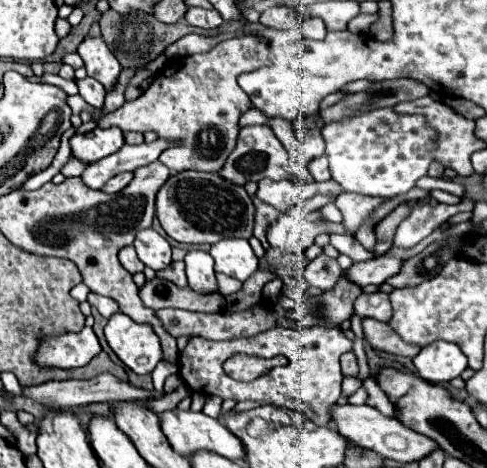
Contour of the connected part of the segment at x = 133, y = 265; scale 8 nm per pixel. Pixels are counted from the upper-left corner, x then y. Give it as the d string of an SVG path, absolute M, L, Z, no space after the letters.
M127 245L119 251L119 261L121 265L129 271L129 273L137 273L137 271L143 271L145 265L141 263L141 259L135 255L135 247L133 245Z

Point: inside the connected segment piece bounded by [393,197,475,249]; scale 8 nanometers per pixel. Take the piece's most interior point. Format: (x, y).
(424, 219)

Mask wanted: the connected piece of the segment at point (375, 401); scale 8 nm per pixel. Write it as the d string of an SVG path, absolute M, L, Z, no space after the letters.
M371 375L363 381L363 387L369 391L367 403L369 403L371 407L375 407L375 409L379 410L383 415L387 415L387 417L393 417L393 415L395 415L395 405L389 401L389 397L381 391L381 387L377 385L377 381L375 381Z

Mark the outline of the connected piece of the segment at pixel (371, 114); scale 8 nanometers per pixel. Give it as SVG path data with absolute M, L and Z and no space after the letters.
M381 107L331 121L321 129L331 177L343 187L373 197L397 197L415 187L433 163L439 133L423 115L397 113L393 107Z

